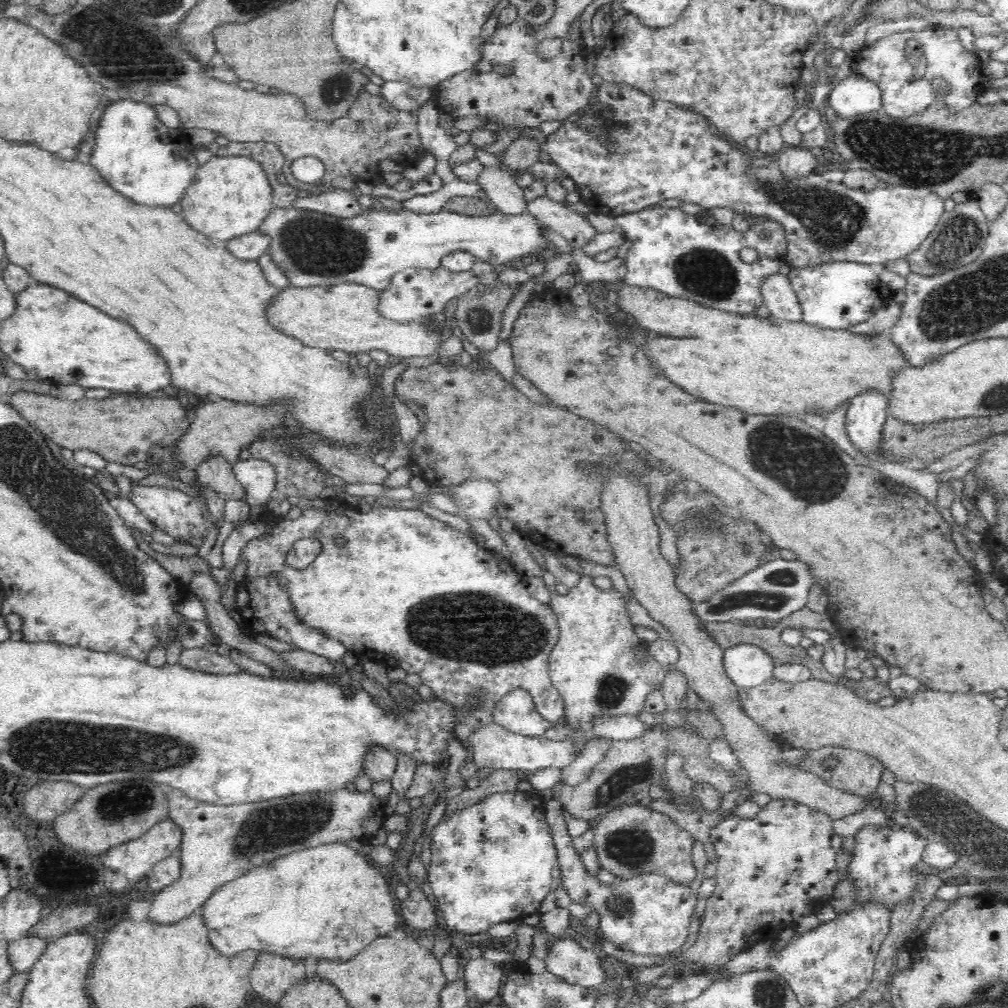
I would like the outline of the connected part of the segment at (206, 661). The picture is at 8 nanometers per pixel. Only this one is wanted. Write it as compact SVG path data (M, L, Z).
M213 648L182 649L179 663L184 668L207 672L208 674L240 674L245 673L234 664L232 659L216 653Z

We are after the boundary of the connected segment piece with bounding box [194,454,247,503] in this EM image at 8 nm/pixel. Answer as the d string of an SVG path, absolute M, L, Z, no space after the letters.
M221 454L208 456L194 469L197 480L209 486L214 492L226 499L246 500L246 491L241 482L235 477L233 464L230 464Z

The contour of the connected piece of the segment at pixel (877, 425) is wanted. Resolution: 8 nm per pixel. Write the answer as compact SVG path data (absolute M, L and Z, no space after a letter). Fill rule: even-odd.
M868 388L862 394L856 394L855 398L852 399L852 406L847 410L845 430L849 440L865 457L877 458L873 455L878 452L878 444L882 440L882 433L880 432L888 417L889 398L887 394L877 390L877 388Z

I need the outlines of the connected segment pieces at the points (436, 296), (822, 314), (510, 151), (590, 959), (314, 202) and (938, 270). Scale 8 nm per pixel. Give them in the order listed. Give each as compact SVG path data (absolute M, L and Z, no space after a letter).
M442 266L435 270L407 268L394 274L388 290L382 291L379 313L390 320L399 320L400 322L430 318L431 315L444 310L450 300L459 299L481 282L480 277L472 270L452 273Z
M824 262L792 267L787 277L800 302L802 320L810 325L841 330L864 322L883 308L889 289L880 283L878 268L858 262Z
M522 136L503 152L503 157L499 158L504 169L514 175L516 170L524 170L538 161L540 156L540 141L530 136Z
M568 936L564 939L557 938L546 949L546 971L563 978L564 982L593 989L604 982L604 969L598 951Z
M330 189L317 196L309 195L305 198L296 196L292 207L338 218L352 218L356 214L362 214L362 210L366 209L350 191L344 189Z
M974 197L965 203L958 203L952 211L945 211L928 238L925 238L914 252L906 256L912 273L938 275L975 262L985 244L989 223Z

